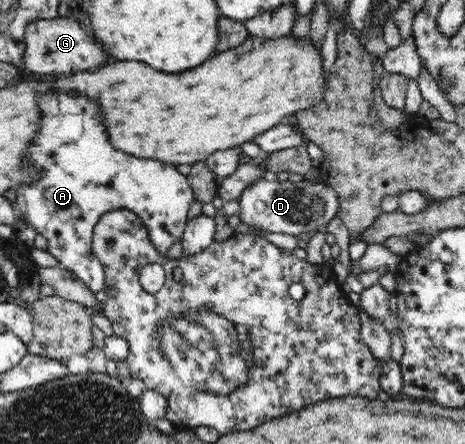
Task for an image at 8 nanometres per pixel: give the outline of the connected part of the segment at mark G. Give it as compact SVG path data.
M67 17L41 19L27 24L25 30L25 56L23 61L27 70L43 75L72 75L79 72L92 71L97 66L107 64L107 54L103 48L77 24Z

